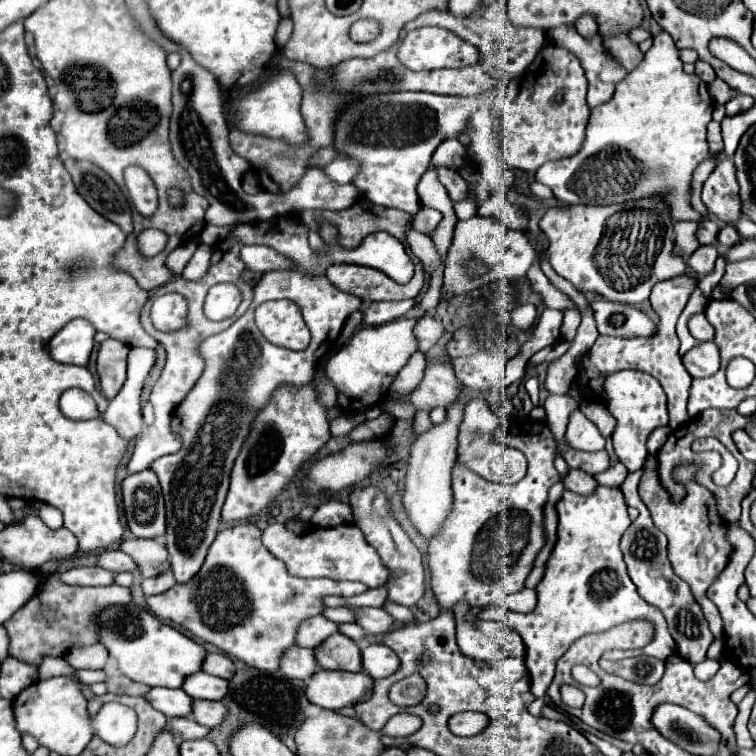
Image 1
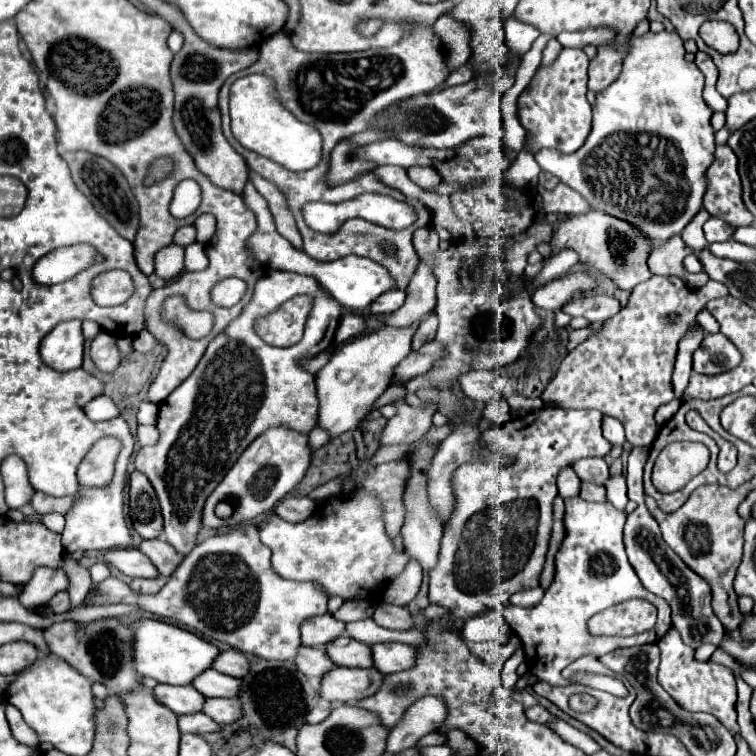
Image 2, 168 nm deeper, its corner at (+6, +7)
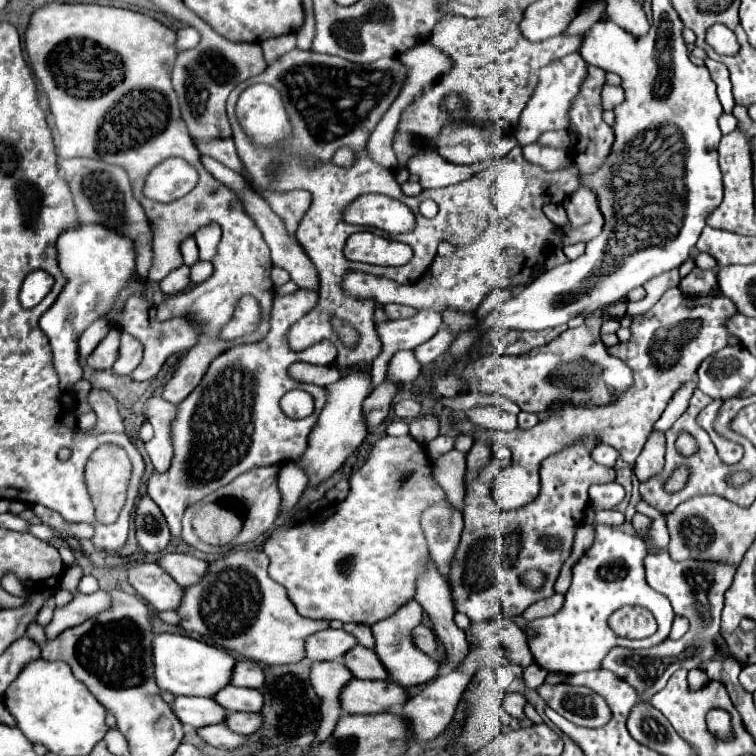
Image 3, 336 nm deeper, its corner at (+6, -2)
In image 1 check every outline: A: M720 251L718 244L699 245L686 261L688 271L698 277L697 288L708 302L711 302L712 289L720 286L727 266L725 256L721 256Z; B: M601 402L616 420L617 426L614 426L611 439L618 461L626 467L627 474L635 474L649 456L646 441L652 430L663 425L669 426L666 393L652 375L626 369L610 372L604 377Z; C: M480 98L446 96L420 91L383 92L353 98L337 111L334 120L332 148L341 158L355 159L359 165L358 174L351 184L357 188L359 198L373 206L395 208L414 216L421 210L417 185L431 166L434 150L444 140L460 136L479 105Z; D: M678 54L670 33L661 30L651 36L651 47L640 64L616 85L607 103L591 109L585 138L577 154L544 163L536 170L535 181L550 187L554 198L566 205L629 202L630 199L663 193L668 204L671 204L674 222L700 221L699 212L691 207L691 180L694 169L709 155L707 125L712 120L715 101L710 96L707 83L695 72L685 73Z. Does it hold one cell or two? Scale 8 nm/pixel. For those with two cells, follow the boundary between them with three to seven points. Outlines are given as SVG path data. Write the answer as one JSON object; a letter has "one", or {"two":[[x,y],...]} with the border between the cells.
{"A":{"two":[[719,254],[710,272],[698,278]]},"B":"one","C":"one","D":"one"}

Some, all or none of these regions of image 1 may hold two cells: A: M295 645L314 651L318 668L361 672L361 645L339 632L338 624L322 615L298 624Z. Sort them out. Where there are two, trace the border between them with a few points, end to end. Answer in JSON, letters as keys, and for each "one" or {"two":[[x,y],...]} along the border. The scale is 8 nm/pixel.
{"A":{"two":[[338,632],[333,632],[313,650]]}}

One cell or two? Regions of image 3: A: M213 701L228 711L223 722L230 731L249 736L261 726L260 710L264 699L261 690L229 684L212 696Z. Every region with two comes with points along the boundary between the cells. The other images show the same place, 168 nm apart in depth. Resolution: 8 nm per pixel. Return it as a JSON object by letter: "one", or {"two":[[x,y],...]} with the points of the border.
{"A":{"two":[[228,712],[243,711],[258,712]]}}

